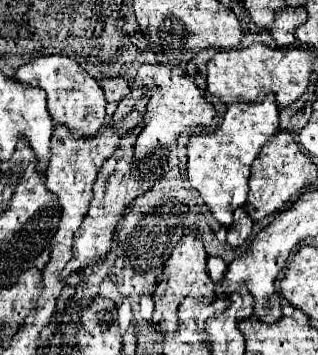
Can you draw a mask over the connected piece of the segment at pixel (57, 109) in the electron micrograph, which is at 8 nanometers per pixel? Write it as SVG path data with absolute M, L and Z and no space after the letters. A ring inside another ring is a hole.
M40 56L22 64L16 70L16 80L26 86L38 86L48 94L48 112L56 124L66 124L78 138L88 138L98 132L104 124L106 98L98 82L84 70L74 58L68 56Z

